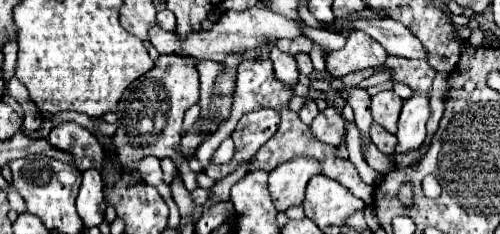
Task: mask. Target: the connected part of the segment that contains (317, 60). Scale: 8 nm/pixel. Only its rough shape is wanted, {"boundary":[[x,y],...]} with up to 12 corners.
{"boundary":[[314,44],[309,56],[315,70],[325,70],[324,50]]}

